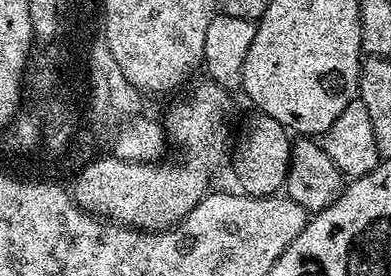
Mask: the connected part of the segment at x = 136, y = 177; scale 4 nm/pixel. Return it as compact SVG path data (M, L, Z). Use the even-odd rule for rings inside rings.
M202 77L202 82L193 86L189 94L189 102L177 102L163 117L163 127L168 141L181 146L181 159L178 162L131 162L119 165L118 159L94 157L84 167L72 175L73 186L71 193L74 202L86 212L92 212L96 217L104 218L114 224L131 226L134 230L147 230L156 232L167 230L170 226L176 226L210 193L209 177L216 172L227 158L227 147L231 142L231 130L229 134L229 98L230 91L225 90L219 84L215 84L208 78Z

